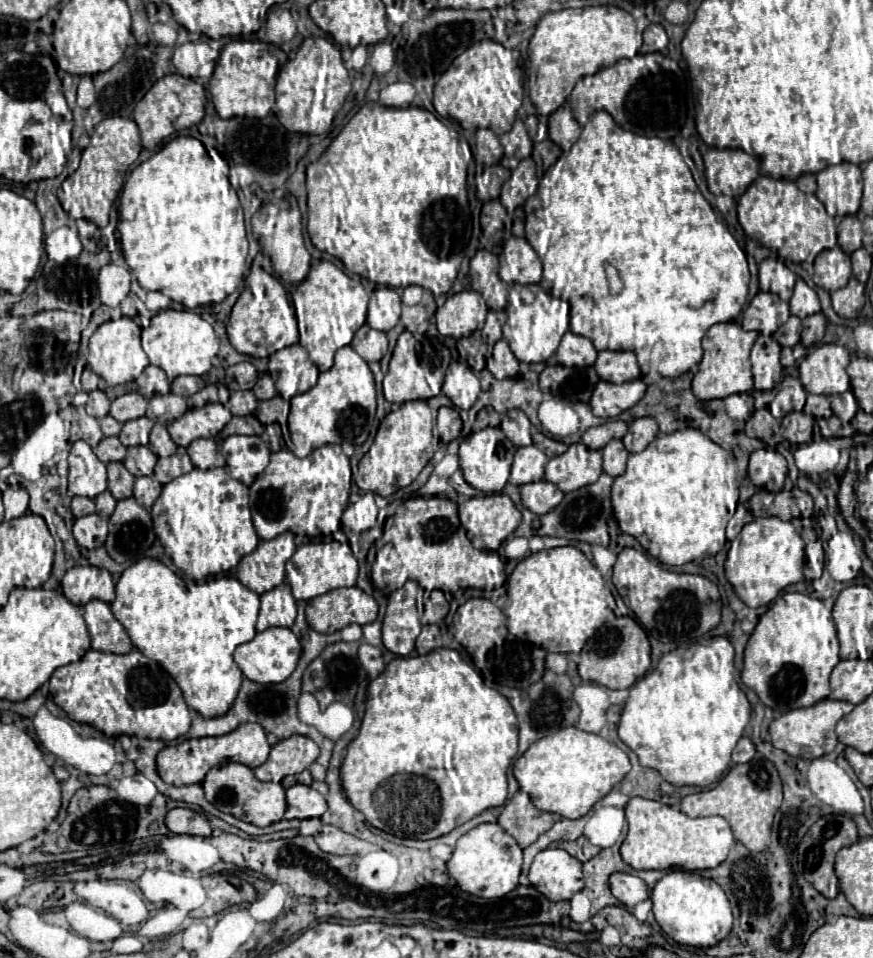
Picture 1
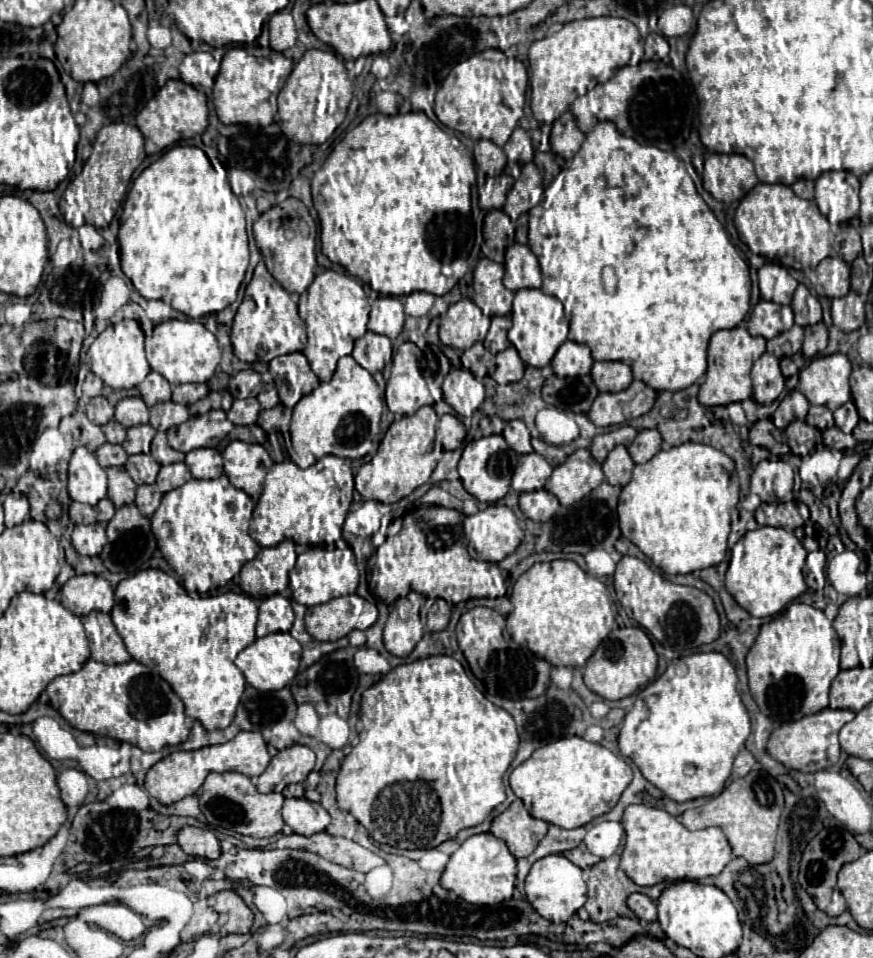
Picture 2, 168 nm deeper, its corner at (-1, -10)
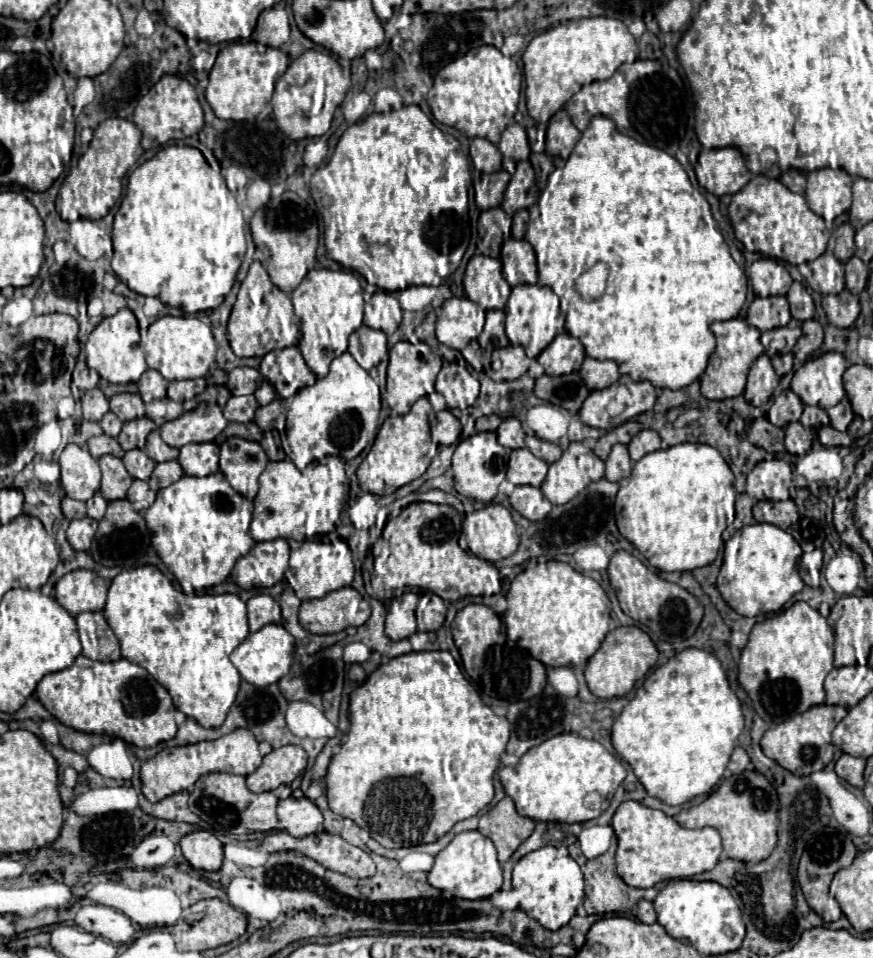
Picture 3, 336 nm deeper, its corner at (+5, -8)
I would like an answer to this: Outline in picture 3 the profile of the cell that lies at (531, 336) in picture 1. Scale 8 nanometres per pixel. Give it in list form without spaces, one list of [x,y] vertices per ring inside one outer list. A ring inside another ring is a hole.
[[[516,285],[504,307],[506,335],[512,345],[522,345],[528,357],[538,357],[546,345],[564,331],[564,315],[560,313],[560,299],[550,287],[542,285]]]

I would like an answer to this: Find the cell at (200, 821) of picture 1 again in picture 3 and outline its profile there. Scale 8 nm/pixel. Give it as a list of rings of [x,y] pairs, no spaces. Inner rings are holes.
[[[196,831],[180,841],[182,853],[194,869],[218,871],[224,861],[222,843],[210,831]]]

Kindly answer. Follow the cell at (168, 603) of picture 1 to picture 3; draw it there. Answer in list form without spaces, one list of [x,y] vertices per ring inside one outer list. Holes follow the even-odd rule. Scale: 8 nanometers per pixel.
[[[142,565],[122,571],[108,589],[104,617],[116,633],[122,657],[144,667],[160,685],[170,691],[178,711],[194,717],[202,727],[220,727],[240,687],[240,673],[230,663],[230,653],[248,637],[246,603],[238,595],[186,594],[174,588],[154,565]]]

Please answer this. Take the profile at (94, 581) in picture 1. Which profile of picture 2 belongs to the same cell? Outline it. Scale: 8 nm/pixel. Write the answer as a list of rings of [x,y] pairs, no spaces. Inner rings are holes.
[[[76,575],[62,587],[62,605],[78,617],[94,609],[110,613],[114,607],[114,589],[100,575]]]

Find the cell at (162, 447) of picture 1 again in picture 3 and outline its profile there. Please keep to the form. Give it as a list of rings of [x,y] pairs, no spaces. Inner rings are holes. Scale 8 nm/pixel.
[[[152,431],[152,433],[148,435],[148,441],[146,441],[146,449],[144,449],[144,451],[146,451],[146,455],[148,455],[152,461],[156,461],[156,463],[160,463],[160,461],[170,461],[170,459],[178,459],[178,449],[166,445],[166,443],[162,441],[162,437],[160,437],[158,431]]]

